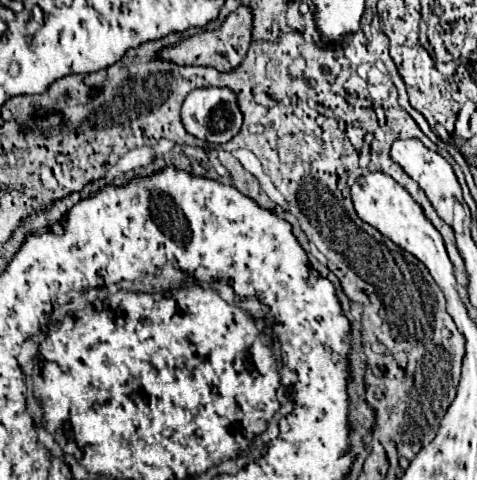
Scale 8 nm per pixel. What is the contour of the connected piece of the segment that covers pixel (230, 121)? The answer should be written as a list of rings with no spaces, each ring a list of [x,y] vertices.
[[[208,86],[208,88],[196,88],[186,96],[182,104],[182,122],[184,128],[196,138],[210,144],[224,144],[238,134],[242,126],[242,112],[238,108],[236,94],[230,88]]]

